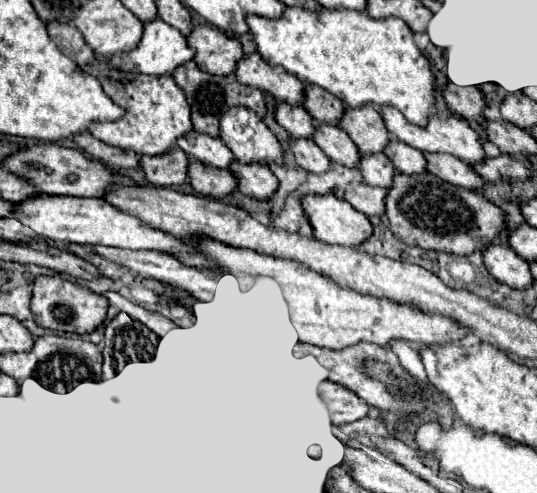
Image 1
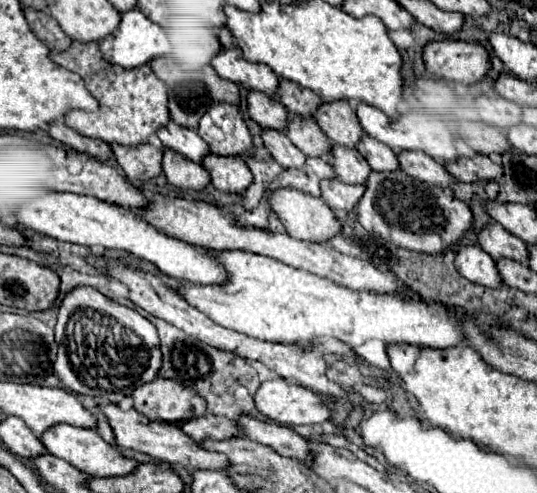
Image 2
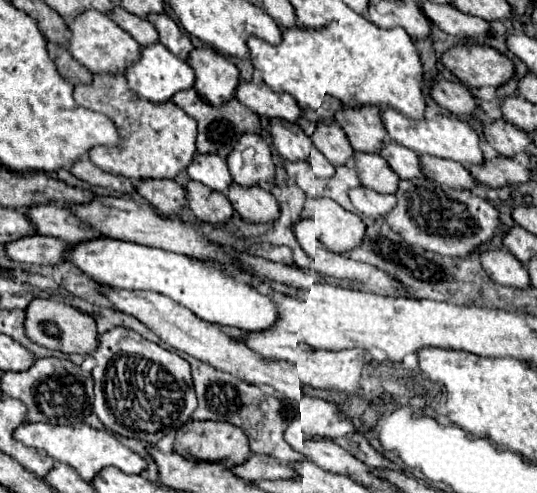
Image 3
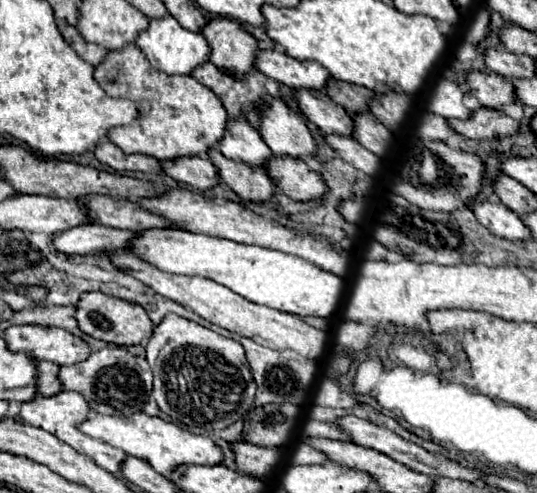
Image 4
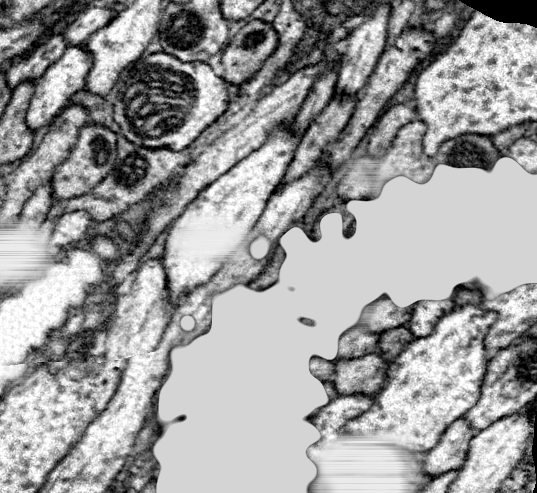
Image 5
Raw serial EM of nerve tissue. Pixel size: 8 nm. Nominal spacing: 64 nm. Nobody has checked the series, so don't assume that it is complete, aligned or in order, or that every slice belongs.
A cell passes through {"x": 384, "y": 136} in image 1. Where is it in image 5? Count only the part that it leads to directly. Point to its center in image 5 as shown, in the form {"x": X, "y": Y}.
{"x": 364, "y": 375}

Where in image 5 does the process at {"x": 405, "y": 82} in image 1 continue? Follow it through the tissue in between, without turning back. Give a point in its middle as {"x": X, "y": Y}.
{"x": 431, "y": 382}

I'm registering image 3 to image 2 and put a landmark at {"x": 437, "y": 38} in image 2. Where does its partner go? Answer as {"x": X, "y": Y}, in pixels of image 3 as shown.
{"x": 468, "y": 48}

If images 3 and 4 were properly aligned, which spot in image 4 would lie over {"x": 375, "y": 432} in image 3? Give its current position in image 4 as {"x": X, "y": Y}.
{"x": 399, "y": 403}

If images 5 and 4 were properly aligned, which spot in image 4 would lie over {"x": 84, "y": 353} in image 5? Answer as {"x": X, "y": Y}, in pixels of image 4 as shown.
{"x": 425, "y": 332}

